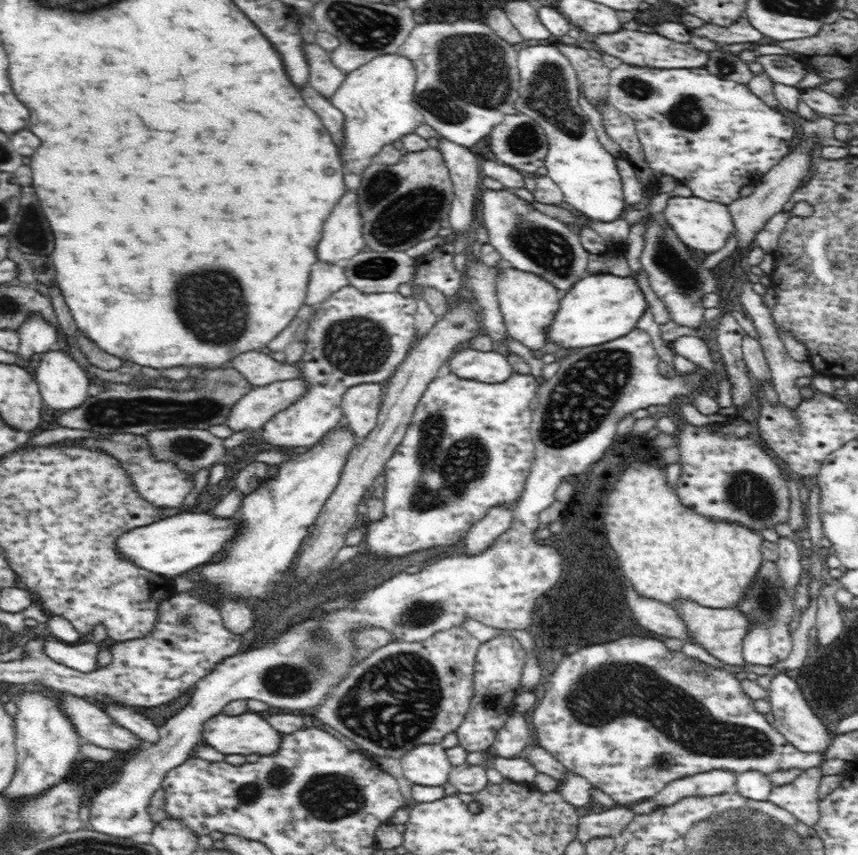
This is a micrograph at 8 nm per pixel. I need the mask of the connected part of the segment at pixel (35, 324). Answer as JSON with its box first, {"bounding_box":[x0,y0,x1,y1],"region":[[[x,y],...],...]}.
{"bounding_box":[16,313,58,365],"region":[[[40,313],[29,317],[18,332],[20,348],[16,355],[20,365],[26,365],[34,354],[44,354],[56,347],[58,332],[41,318]]]}

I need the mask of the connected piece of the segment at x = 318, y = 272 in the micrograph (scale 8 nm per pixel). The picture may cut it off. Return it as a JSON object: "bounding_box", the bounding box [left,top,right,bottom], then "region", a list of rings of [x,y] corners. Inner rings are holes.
{"bounding_box":[304,262,349,306],"region":[[[316,262],[310,271],[304,304],[317,306],[337,290],[349,285],[343,263]]]}

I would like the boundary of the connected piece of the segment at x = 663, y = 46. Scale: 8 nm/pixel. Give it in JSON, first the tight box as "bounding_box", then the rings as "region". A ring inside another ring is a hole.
{"bounding_box":[582,29,708,69],"region":[[[620,29],[614,34],[598,34],[596,37],[582,39],[585,42],[593,42],[592,50],[596,54],[604,52],[620,58],[623,63],[630,63],[632,66],[652,67],[655,69],[680,69],[680,68],[702,68],[708,62],[708,53],[694,47],[692,43],[672,42],[661,34],[644,34],[642,30]]]}

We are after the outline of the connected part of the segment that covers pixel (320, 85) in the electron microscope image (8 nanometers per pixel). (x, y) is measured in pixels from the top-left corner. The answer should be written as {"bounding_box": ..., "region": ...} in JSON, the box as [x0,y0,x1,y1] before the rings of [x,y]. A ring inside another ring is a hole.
{"bounding_box":[302,42,345,99],"region":[[[302,42],[302,51],[310,69],[309,85],[316,92],[330,99],[336,89],[344,82],[345,74],[331,61],[329,52],[317,43]]]}

